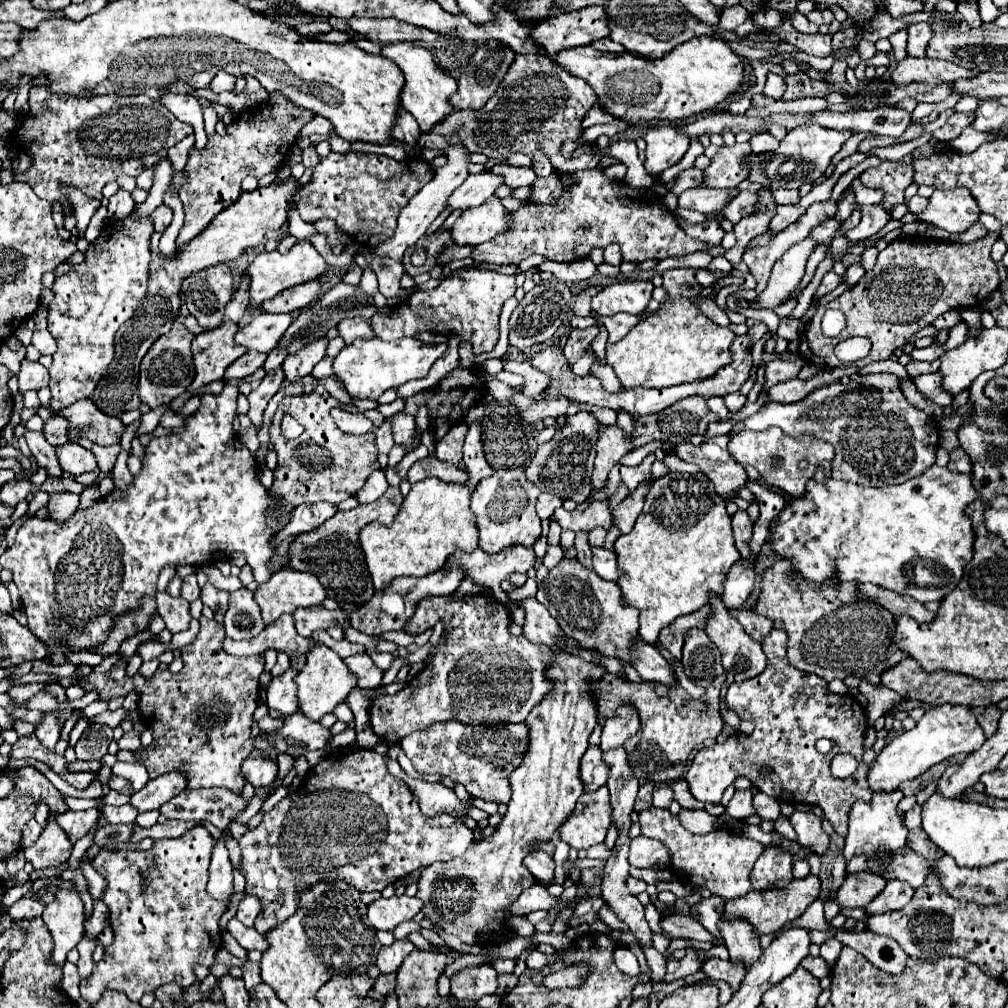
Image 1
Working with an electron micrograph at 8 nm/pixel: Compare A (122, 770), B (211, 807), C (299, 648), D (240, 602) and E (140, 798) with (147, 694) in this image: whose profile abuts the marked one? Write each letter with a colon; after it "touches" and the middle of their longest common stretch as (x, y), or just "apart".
A: touches (146, 769)
B: touches (214, 786)
C: touches (236, 655)
D: touches (224, 630)
E: touches (173, 770)

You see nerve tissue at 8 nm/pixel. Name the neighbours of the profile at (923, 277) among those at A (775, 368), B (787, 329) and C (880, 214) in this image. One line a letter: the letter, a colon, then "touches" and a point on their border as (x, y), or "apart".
A: touches (803, 358)
B: touches (802, 331)
C: apart

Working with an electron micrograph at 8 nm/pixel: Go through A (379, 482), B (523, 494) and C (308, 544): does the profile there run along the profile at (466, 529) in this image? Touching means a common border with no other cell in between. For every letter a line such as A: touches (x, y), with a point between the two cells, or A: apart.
A: apart
B: touches (475, 519)
C: touches (363, 550)

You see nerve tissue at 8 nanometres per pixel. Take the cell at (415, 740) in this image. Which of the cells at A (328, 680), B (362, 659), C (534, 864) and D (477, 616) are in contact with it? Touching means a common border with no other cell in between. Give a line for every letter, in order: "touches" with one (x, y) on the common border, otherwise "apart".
A: apart
B: apart
C: apart
D: touches (462, 722)

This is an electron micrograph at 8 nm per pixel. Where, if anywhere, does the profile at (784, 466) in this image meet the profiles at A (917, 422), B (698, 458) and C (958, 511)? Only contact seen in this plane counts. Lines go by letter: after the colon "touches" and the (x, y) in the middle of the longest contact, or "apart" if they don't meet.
A: touches (790, 435)
B: touches (733, 456)
C: touches (804, 491)

